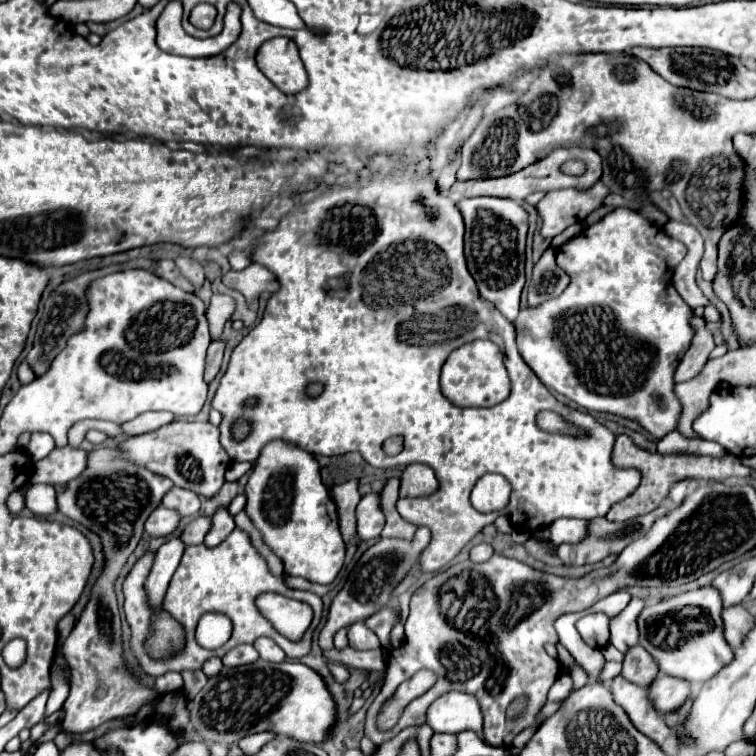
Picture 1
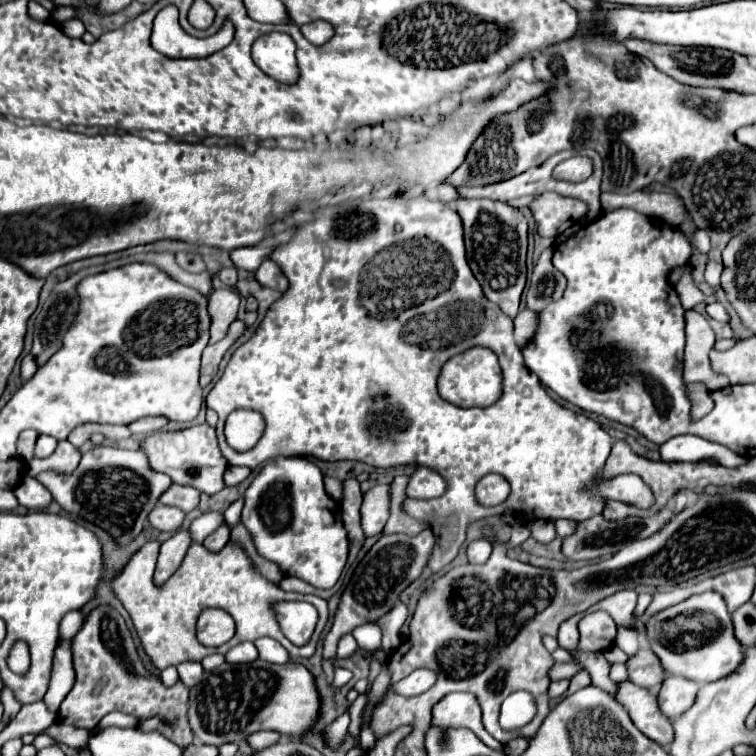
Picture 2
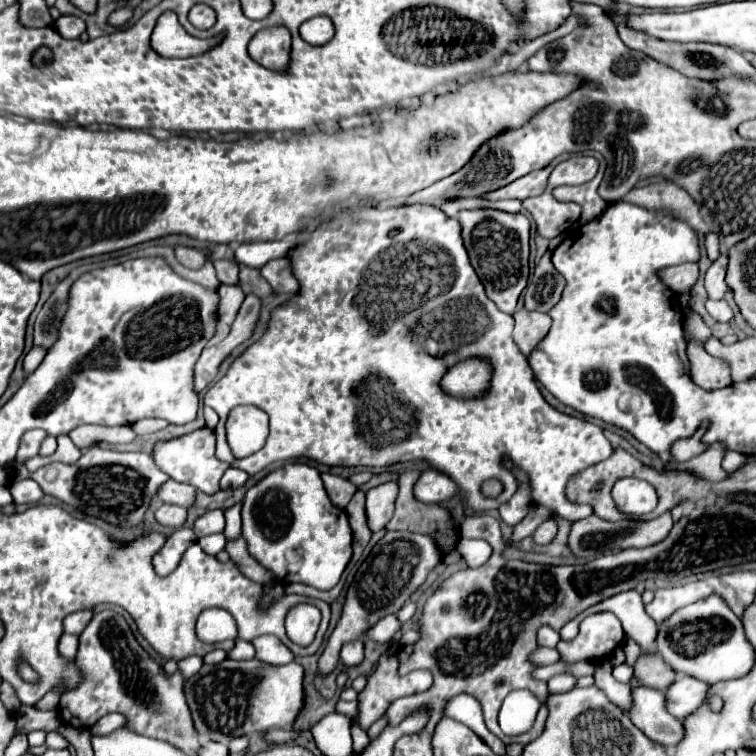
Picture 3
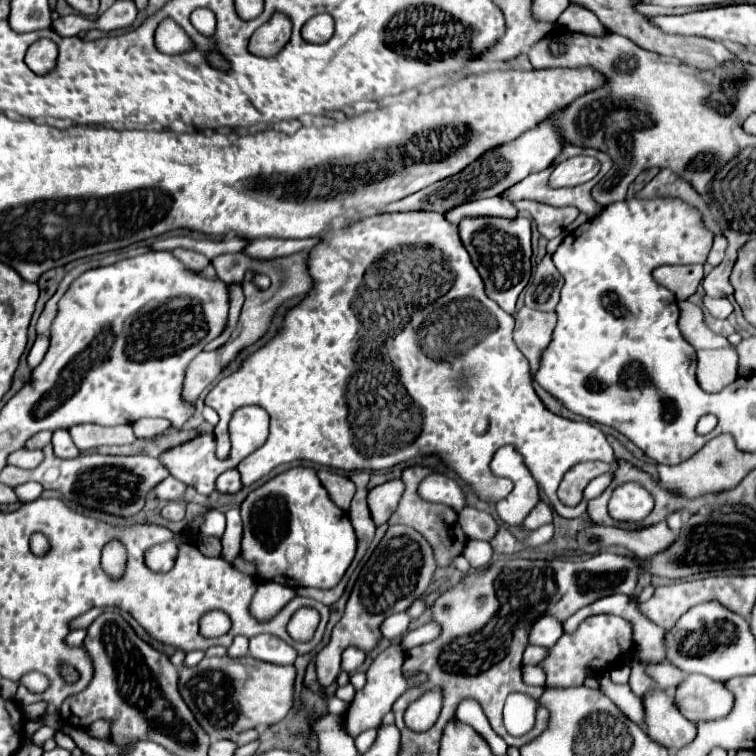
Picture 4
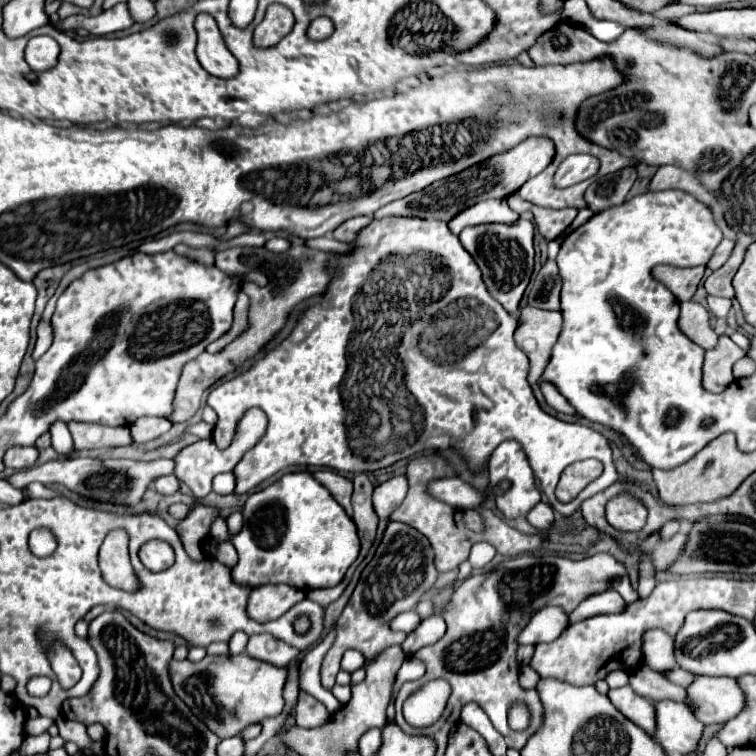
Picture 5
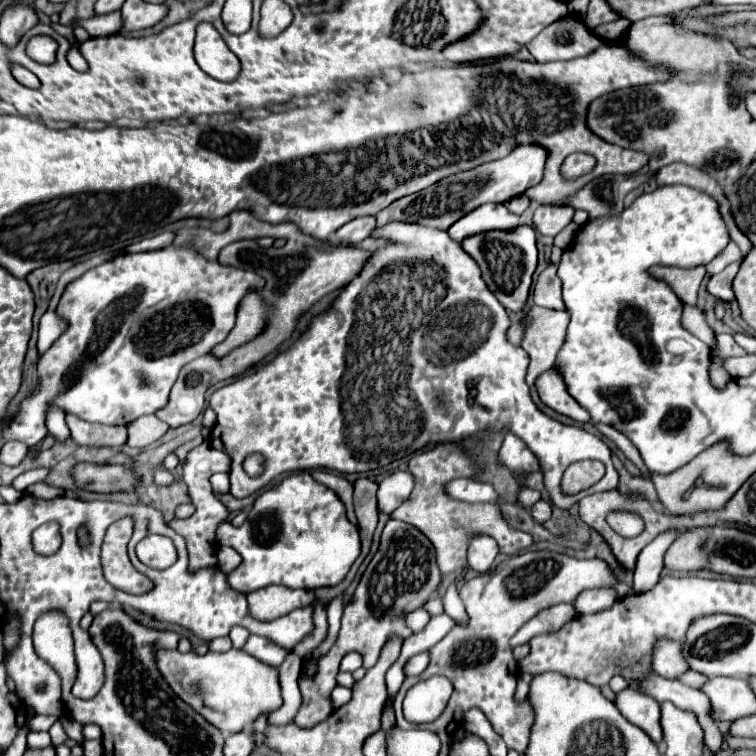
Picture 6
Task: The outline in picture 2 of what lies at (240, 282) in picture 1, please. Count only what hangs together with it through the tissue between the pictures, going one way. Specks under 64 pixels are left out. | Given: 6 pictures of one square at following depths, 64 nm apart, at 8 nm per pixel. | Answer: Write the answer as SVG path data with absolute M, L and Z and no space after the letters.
M264 260L260 264L260 268L254 272L254 280L258 280L258 284L264 288L272 288L278 292L286 290L286 278L272 260Z

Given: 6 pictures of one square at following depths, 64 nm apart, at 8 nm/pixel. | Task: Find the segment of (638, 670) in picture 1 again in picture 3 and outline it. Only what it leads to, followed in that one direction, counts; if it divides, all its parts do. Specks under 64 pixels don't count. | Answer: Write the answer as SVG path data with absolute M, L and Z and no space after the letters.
M642 652L632 668L634 676L640 680L642 686L656 688L660 692L664 692L676 678L674 670L670 670L668 664L656 652Z

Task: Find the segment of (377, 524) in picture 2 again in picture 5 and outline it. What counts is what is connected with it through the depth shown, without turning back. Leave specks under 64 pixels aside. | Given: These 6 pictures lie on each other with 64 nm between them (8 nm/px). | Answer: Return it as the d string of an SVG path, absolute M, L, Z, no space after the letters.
M394 476L394 478L378 484L374 488L374 496L372 496L374 512L378 514L378 518L386 520L400 506L406 492L408 492L406 476Z

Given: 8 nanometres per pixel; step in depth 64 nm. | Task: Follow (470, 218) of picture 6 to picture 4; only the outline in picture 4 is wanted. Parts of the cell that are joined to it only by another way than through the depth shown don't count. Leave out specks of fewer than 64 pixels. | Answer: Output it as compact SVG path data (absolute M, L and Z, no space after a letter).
M484 198L484 200L472 200L468 204L460 204L456 208L450 208L446 212L446 220L452 224L458 224L462 216L504 216L514 218L518 210L510 200L504 198Z

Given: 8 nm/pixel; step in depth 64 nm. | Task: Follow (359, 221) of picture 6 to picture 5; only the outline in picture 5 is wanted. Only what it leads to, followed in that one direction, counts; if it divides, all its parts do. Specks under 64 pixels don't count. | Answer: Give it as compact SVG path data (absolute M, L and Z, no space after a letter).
M356 216L356 218L350 218L346 222L342 222L336 230L334 230L334 238L340 240L340 242L348 242L356 236L356 232L360 232L364 228L364 224L368 224L370 218L368 216Z

